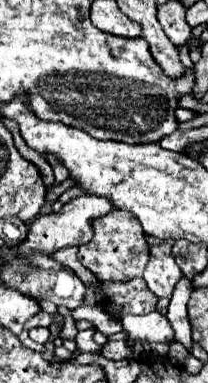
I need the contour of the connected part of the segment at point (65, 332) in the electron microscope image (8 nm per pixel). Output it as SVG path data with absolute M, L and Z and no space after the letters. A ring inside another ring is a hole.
M65 306L57 307L57 311L58 313L60 313L65 317L60 337L62 339L74 340L78 333L78 329L75 327L75 323L72 318L72 312L69 309L67 309Z

